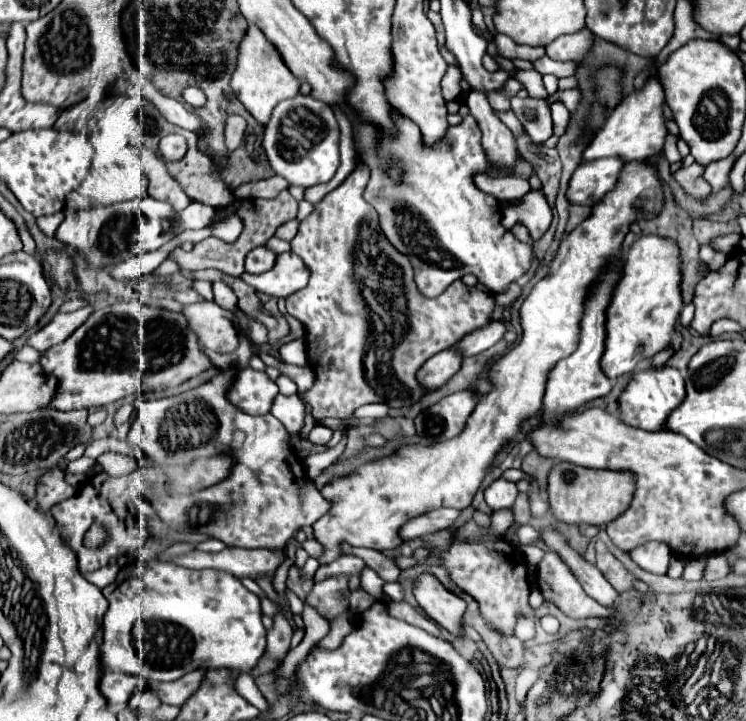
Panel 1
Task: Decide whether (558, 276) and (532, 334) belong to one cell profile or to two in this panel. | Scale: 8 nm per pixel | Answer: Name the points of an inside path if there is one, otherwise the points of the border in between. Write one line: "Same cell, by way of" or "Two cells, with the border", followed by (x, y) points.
Same cell, by way of (534, 305)

